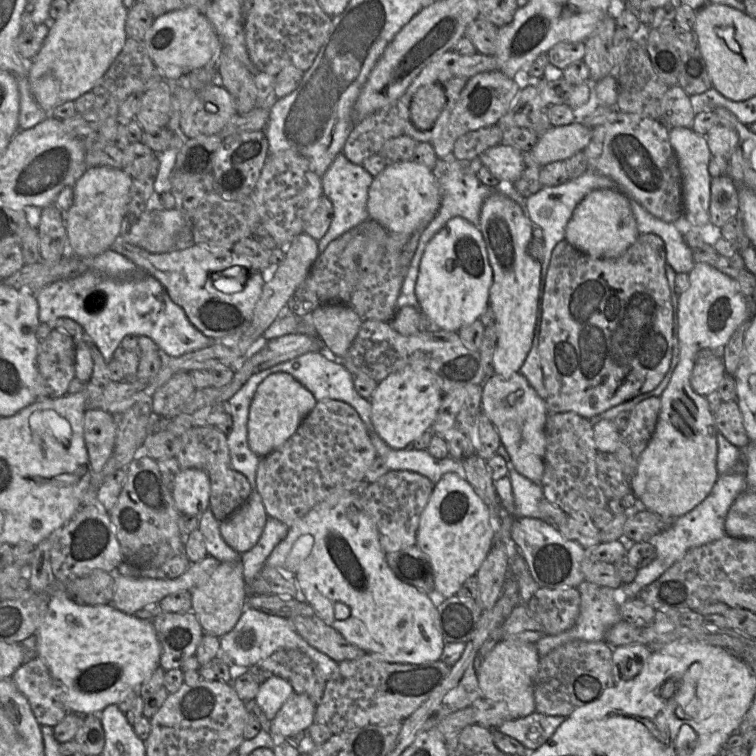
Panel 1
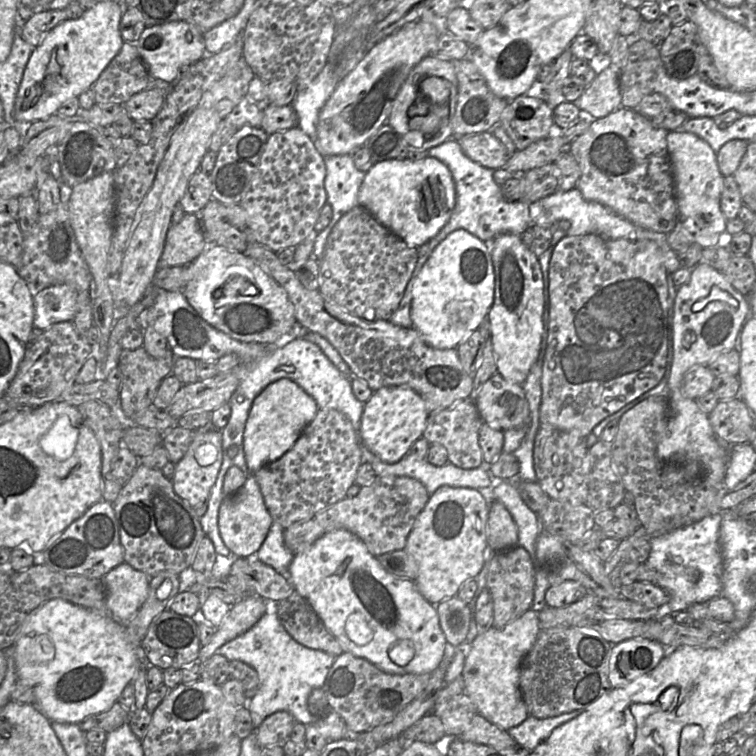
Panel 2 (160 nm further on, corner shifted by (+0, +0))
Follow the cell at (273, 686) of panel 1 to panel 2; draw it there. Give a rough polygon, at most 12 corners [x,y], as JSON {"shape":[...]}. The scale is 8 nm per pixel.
{"shape":[[274,605],[216,653],[258,673],[254,731],[277,711],[314,723],[308,697],[336,657],[296,642]]}

